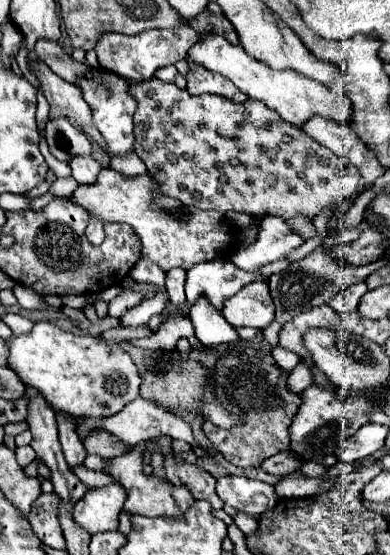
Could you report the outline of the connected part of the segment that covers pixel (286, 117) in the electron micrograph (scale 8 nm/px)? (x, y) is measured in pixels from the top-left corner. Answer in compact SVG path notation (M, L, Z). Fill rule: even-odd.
M215 33L201 37L189 51L189 59L195 65L201 65L209 71L215 71L235 83L249 99L263 101L271 109L275 109L283 121L301 127L309 117L321 115L321 117L331 117L335 123L349 123L351 119L351 101L345 95L333 93L329 87L319 85L313 79L307 79L299 75L293 69L271 69L269 65L263 65L259 59L251 57L241 45L231 45L225 37L219 37Z

